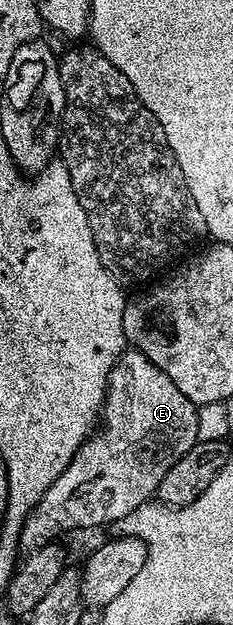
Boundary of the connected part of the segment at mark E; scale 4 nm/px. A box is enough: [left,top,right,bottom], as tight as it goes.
[20,348,200,552]

